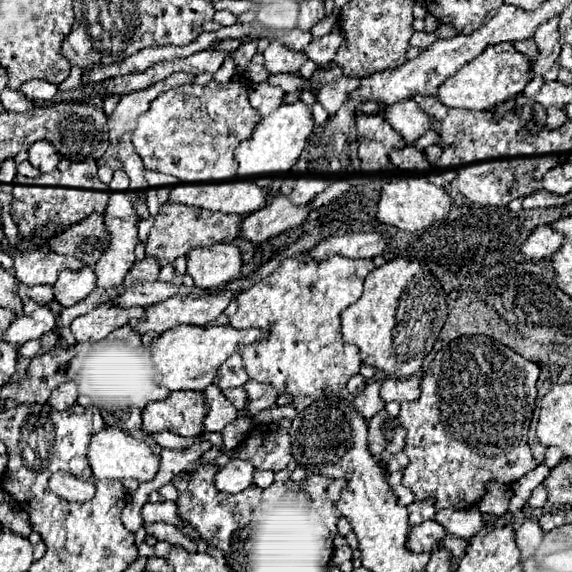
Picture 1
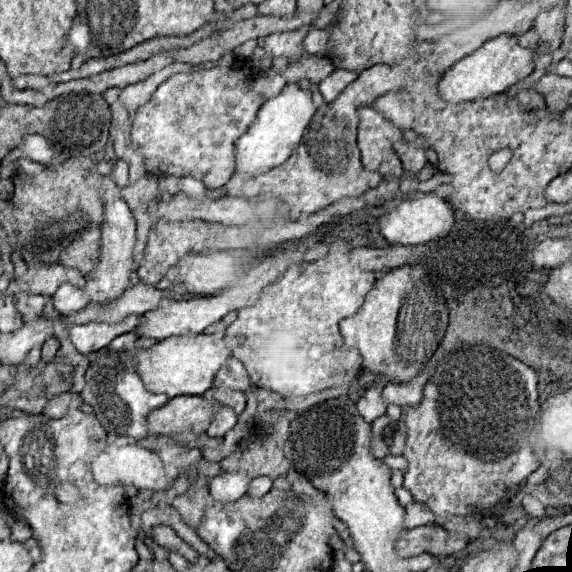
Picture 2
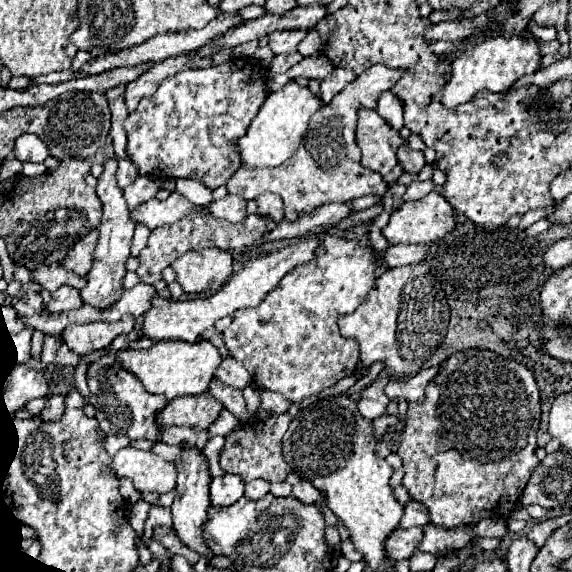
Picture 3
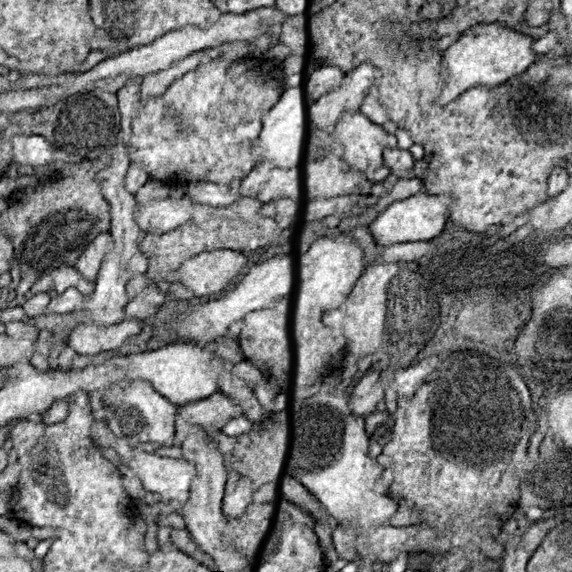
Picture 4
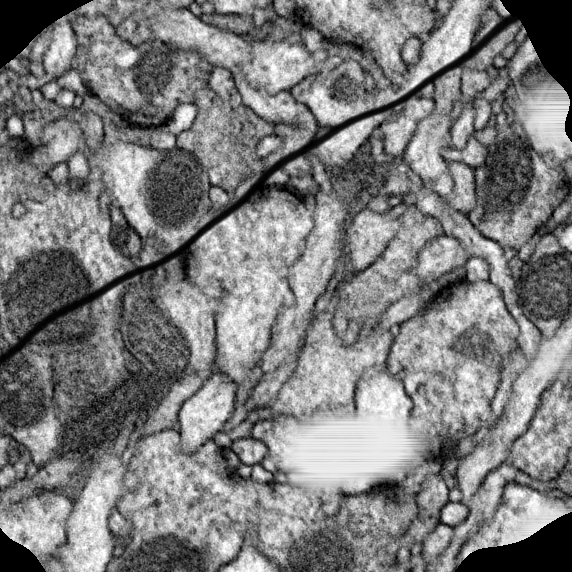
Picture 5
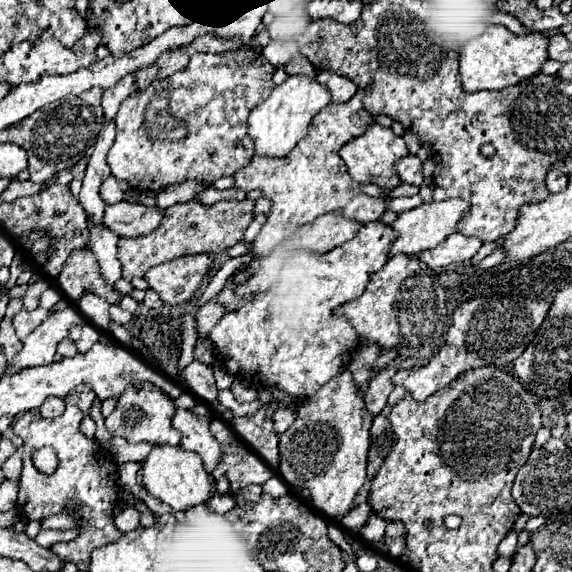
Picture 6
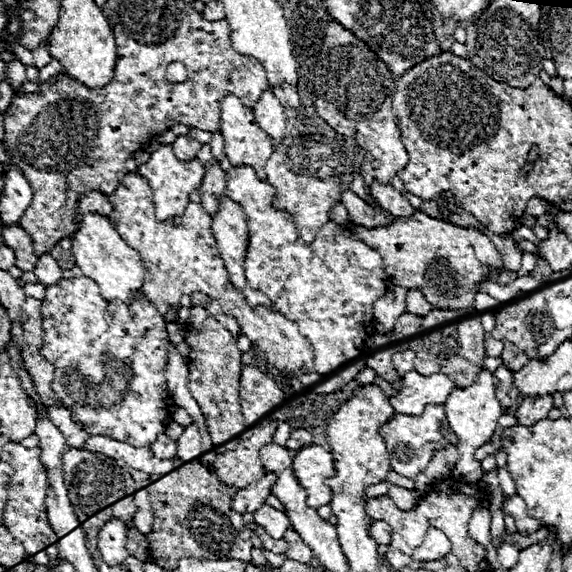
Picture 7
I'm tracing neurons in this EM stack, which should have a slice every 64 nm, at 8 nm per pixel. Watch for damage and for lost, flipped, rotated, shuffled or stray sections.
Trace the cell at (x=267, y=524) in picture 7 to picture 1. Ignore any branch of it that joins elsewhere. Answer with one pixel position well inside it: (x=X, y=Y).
(x=74, y=286)

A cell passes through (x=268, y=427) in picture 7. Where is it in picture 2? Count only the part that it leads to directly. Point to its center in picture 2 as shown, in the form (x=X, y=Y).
(x=84, y=254)

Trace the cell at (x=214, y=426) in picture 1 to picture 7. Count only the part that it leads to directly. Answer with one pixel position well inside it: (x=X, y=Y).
(x=404, y=360)

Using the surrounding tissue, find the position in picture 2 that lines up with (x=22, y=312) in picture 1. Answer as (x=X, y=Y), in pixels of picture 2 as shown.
(x=22, y=322)

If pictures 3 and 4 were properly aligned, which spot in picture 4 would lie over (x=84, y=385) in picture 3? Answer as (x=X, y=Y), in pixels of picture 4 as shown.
(x=92, y=386)

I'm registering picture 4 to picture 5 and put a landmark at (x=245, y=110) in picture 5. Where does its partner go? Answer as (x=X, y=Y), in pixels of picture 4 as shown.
(x=230, y=468)

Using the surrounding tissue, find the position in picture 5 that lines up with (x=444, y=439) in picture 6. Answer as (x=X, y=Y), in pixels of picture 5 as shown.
(x=74, y=272)

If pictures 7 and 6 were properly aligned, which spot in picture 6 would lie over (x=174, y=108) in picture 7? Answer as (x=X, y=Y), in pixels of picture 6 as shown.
(x=450, y=154)

